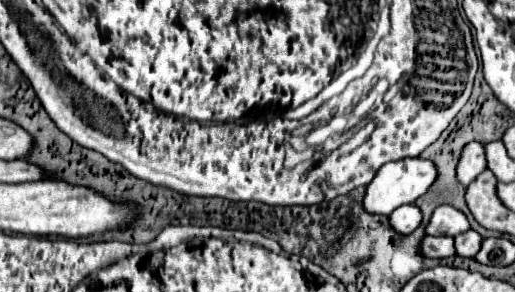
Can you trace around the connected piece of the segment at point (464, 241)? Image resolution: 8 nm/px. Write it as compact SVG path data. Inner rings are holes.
M468 229L466 233L460 233L456 239L454 239L454 249L456 249L456 255L458 257L474 257L480 249L480 243L482 243L482 237Z

